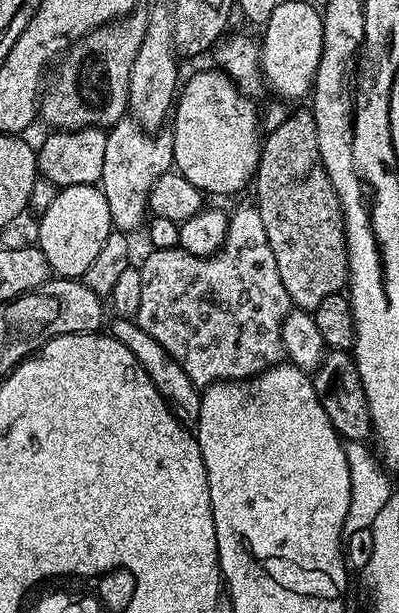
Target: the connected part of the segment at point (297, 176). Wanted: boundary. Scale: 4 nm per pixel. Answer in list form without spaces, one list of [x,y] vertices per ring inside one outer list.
[[[311,109],[296,110],[292,115],[285,117],[277,126],[271,127],[267,131],[260,148],[260,162],[256,166],[256,177],[254,187],[256,186],[255,205],[260,207],[262,224],[266,224],[266,240],[270,240],[270,252],[274,252],[274,264],[278,264],[278,276],[282,276],[282,285],[286,287],[286,292],[290,296],[293,307],[298,310],[307,310],[315,312],[318,304],[326,300],[326,296],[341,293],[348,284],[348,245],[344,235],[344,212],[340,208],[340,197],[330,184],[330,176],[324,170],[322,156],[318,152],[318,132],[316,131],[316,121],[312,115]]]

